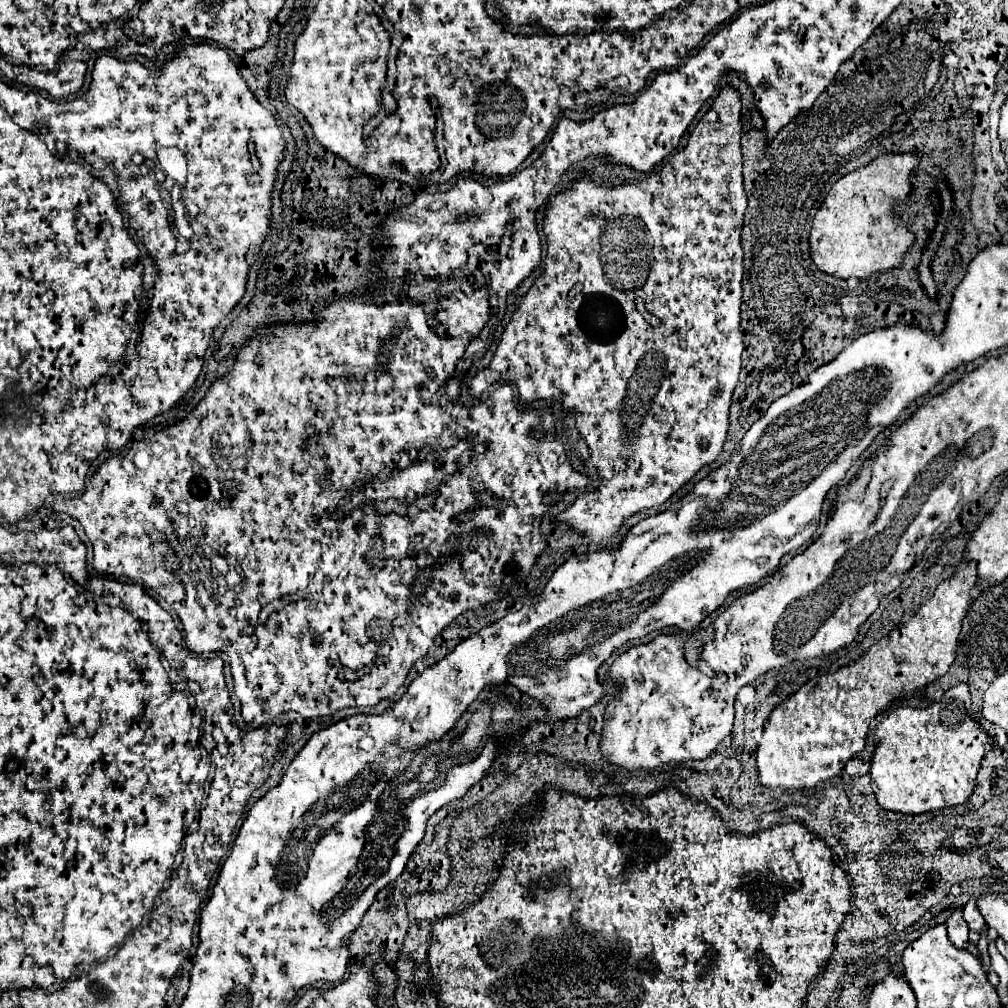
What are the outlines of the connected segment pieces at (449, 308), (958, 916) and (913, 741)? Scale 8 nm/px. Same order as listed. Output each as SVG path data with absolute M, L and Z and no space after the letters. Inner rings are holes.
M471 284L461 286L463 296L453 296L439 302L439 322L445 326L449 338L463 342L463 350L469 340L477 336L489 320L489 296L487 290L475 290Z
M957 908L945 922L947 930L949 930L949 940L953 942L955 948L959 950L965 950L967 948L967 942L969 942L969 928L967 928L967 922L963 918L963 908Z
M957 684L931 706L897 708L877 724L871 788L881 808L901 814L923 814L963 804L973 794L991 736L969 716L969 708L969 686Z

